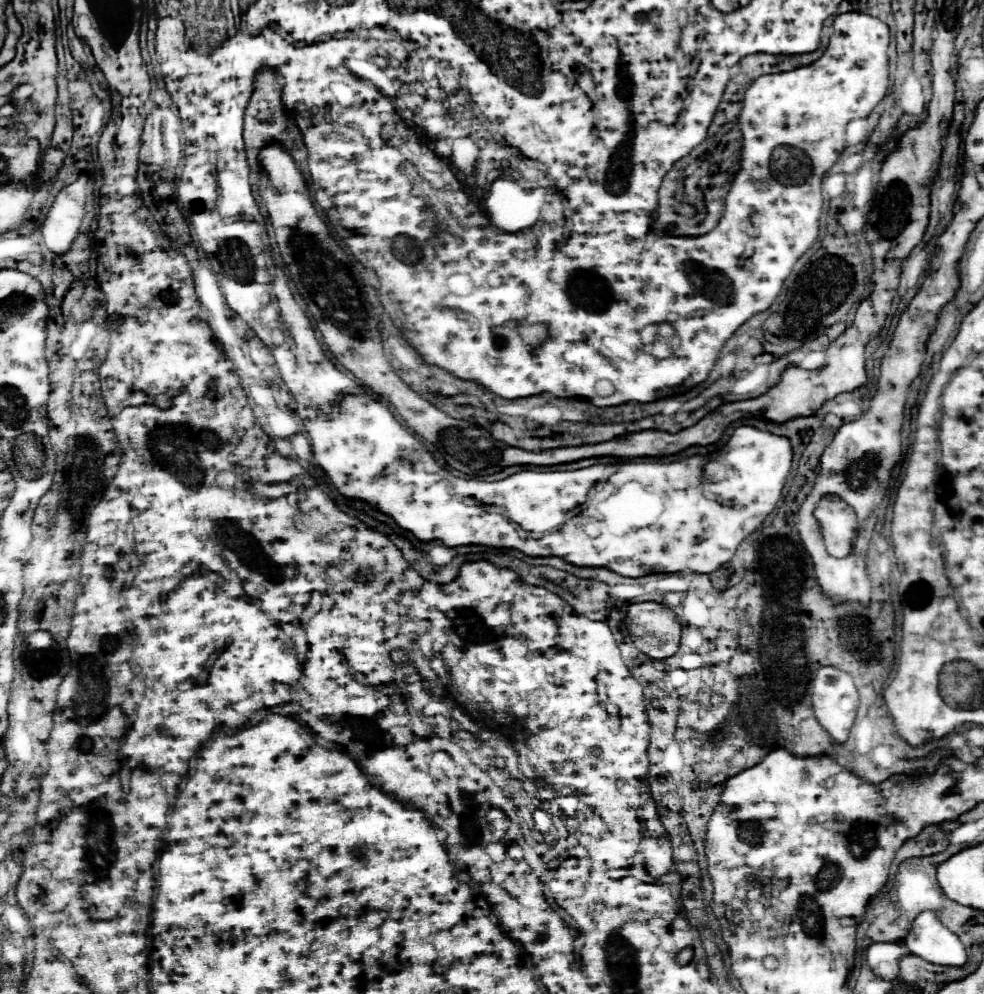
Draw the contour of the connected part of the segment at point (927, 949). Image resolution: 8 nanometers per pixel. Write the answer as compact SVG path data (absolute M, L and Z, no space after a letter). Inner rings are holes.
M924 911L914 919L912 929L904 941L910 953L934 965L962 967L968 959L958 935L948 931L930 911Z

